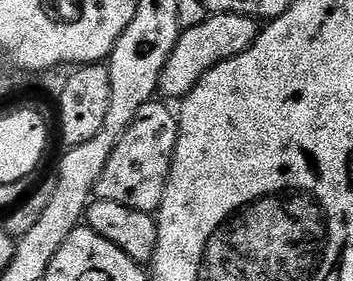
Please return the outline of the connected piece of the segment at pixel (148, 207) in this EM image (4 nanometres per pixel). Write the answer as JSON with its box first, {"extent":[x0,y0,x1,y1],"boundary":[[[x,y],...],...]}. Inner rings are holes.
{"extent":[95,99,182,214],"boundary":[[[160,99],[146,102],[142,111],[138,111],[134,123],[130,123],[126,135],[118,139],[118,147],[114,147],[110,159],[106,161],[106,171],[102,171],[102,179],[98,179],[96,184],[95,200],[122,203],[122,207],[143,213],[155,214],[159,210],[162,195],[166,195],[178,131],[182,127],[177,114],[173,110],[171,113],[163,103]]]}

